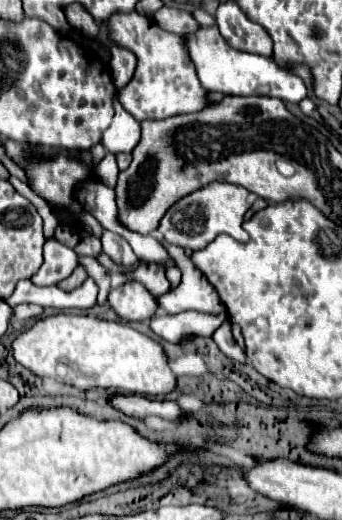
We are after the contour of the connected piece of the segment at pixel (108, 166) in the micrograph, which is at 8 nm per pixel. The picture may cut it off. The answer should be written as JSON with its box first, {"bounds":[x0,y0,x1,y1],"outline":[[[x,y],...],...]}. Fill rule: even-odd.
{"bounds":[95,153,119,187],"outline":[[[107,153],[105,159],[99,163],[99,167],[95,167],[95,175],[97,175],[97,179],[101,179],[107,187],[115,187],[119,169],[117,169],[117,159],[115,159],[113,153]]]}

